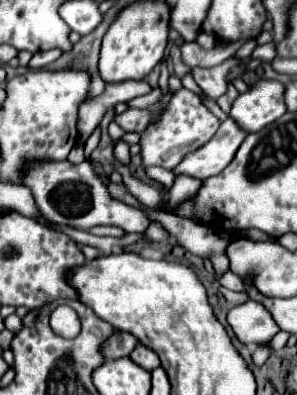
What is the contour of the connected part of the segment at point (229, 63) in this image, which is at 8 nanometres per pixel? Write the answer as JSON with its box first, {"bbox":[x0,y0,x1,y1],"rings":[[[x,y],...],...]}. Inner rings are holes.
{"bbox":[194,58,240,96],"rings":[[[228,58],[214,68],[194,68],[194,80],[204,90],[206,96],[222,96],[226,92],[226,84],[228,84],[226,76],[238,64],[240,64],[240,60],[237,58]]]}

